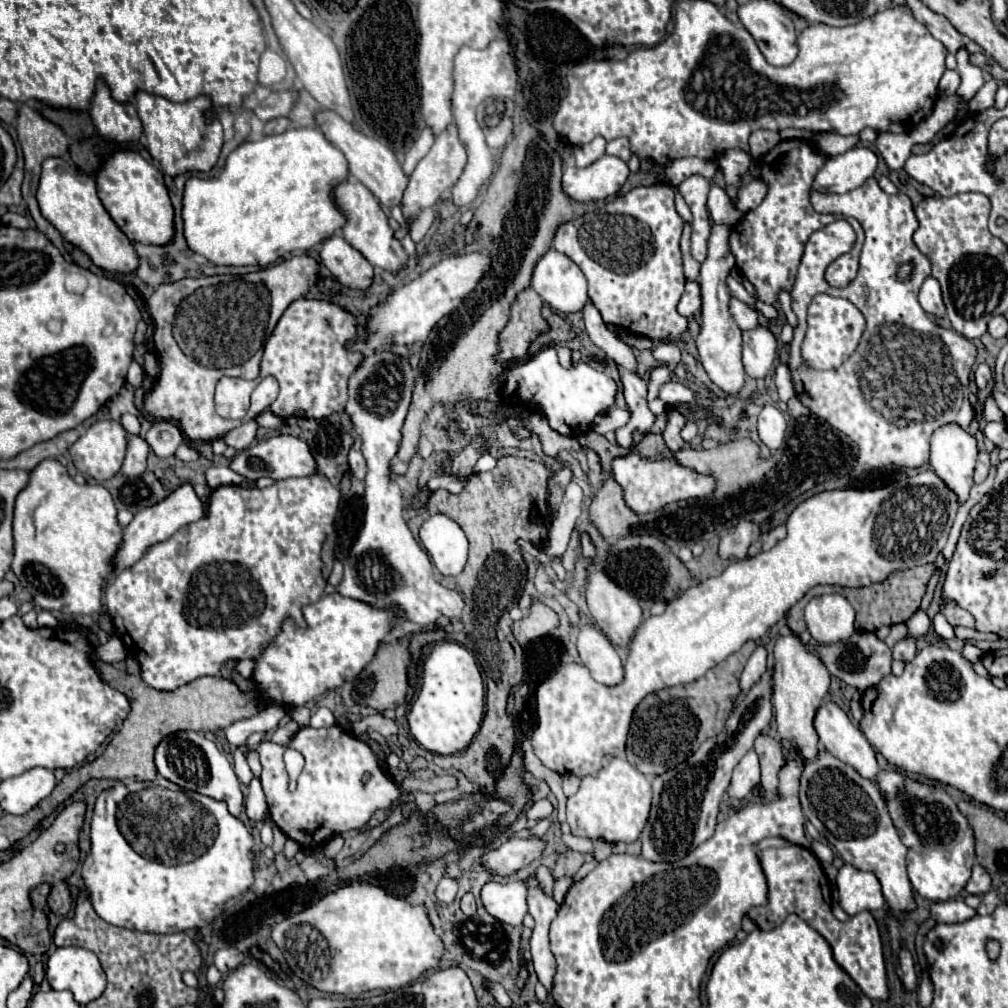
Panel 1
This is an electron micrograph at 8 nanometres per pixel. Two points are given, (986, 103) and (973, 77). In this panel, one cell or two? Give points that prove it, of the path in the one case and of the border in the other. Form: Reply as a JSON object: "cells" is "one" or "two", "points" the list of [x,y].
{"cells":"two","points":[[969,106],[970,101],[976,96],[976,93],[978,93],[978,91],[986,84],[987,77]]}

